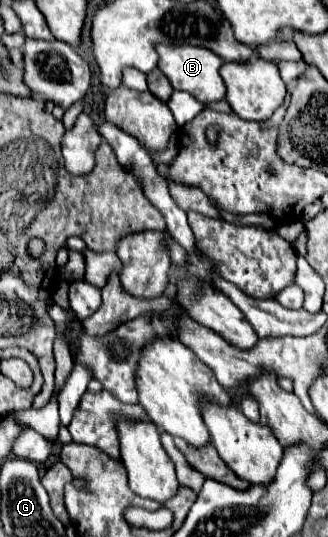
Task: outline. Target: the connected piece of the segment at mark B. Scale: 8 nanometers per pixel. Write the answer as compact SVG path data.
M157 44L155 50L159 54L157 68L167 76L167 80L171 82L171 86L175 90L189 92L195 100L199 100L203 104L223 100L225 84L219 74L219 66L223 60L217 54L213 54L213 50L203 48L203 46L173 46L173 44L169 44L169 46Z

